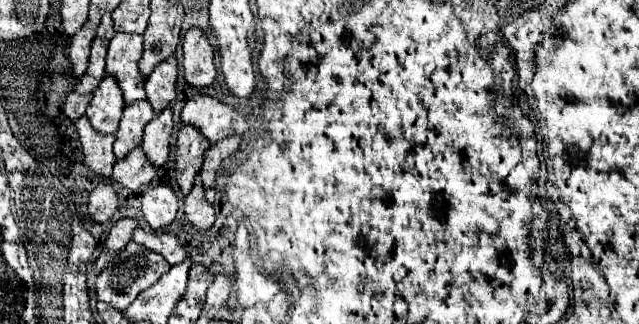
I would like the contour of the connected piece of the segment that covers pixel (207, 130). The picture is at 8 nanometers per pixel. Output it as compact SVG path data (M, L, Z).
M199 94L185 104L181 110L181 124L195 126L199 132L211 142L217 144L219 140L243 134L247 130L247 118L237 114L231 106L219 102L217 98Z

